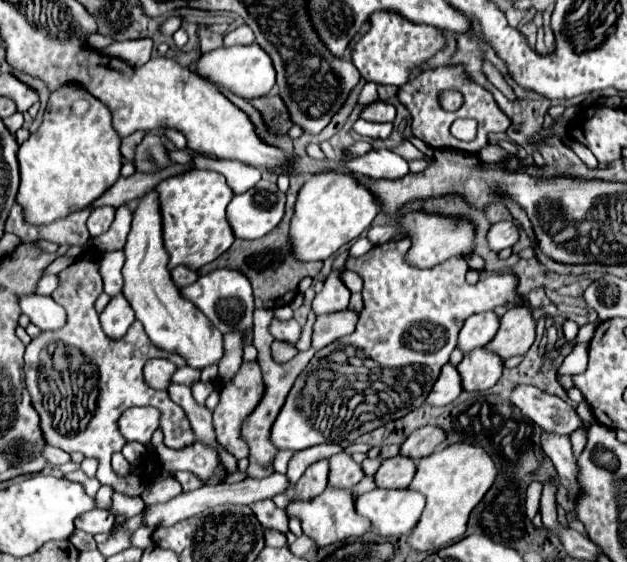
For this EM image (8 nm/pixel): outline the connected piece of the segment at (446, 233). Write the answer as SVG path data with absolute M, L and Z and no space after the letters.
M405 212L397 216L397 222L413 242L407 252L407 260L417 268L433 268L451 256L469 256L475 250L475 226L469 220L427 212Z

